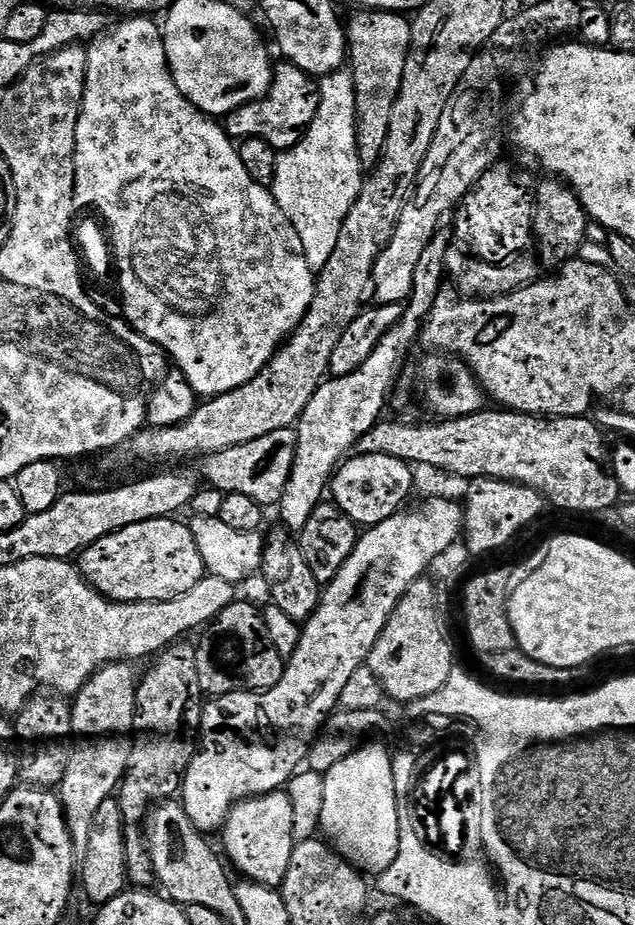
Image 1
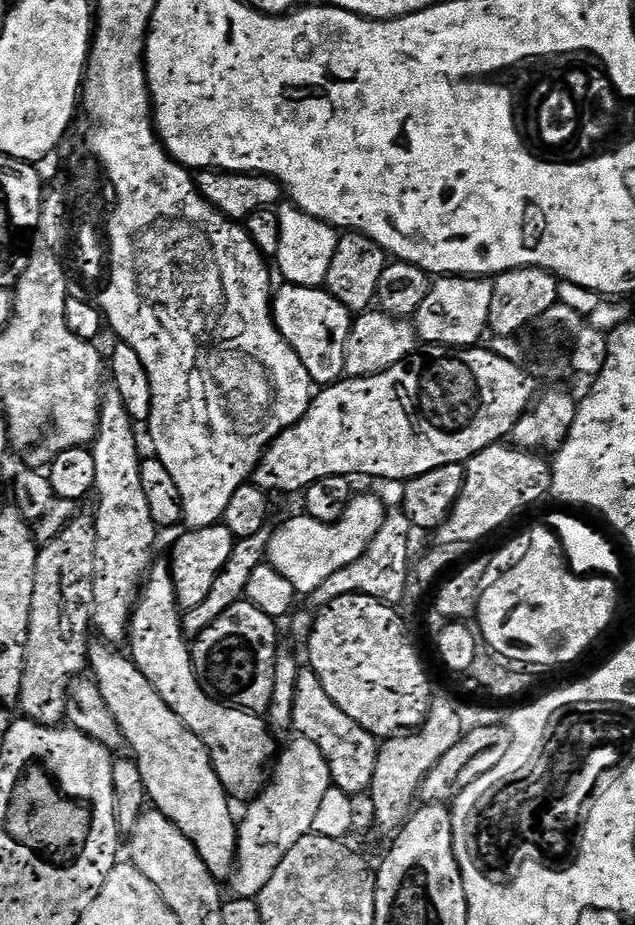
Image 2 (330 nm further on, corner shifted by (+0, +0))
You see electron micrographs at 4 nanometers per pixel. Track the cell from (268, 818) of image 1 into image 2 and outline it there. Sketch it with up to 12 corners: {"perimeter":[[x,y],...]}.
{"perimeter":[[149,568],[130,658],[208,748],[233,801],[278,752],[257,713],[200,683],[172,569]]}

